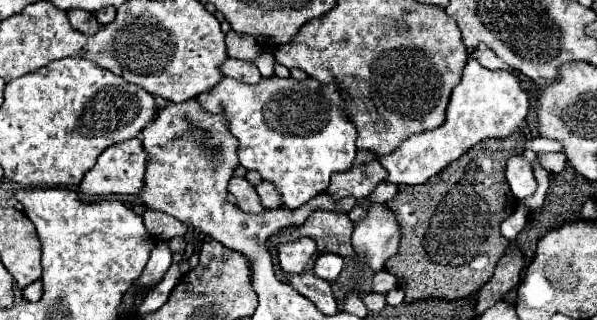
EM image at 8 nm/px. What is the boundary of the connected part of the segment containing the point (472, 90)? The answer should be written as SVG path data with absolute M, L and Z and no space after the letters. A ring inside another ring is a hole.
M469 59L469 63L463 69L461 83L453 89L447 107L447 121L433 131L411 135L391 155L381 157L381 165L389 173L387 179L395 185L427 183L451 161L459 159L465 151L469 151L473 143L479 143L489 137L509 137L515 131L519 131L527 111L529 95L521 89L519 79L513 73L489 71L481 67L475 59Z

